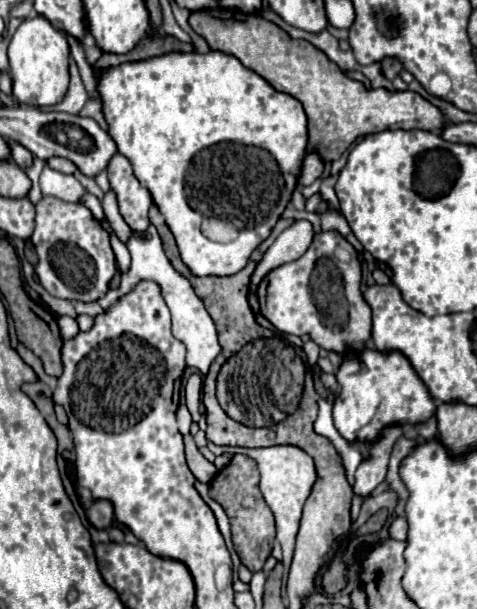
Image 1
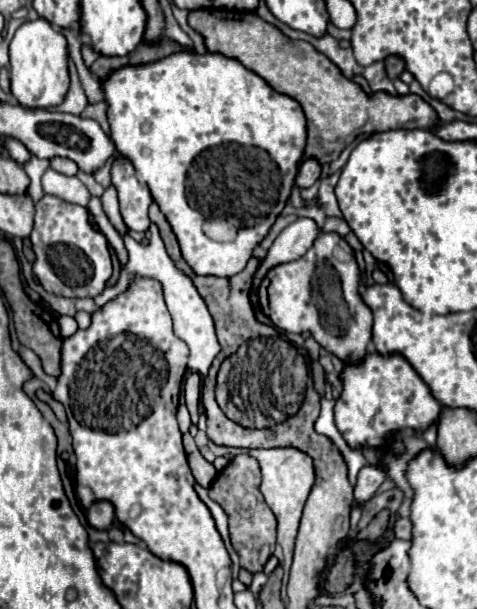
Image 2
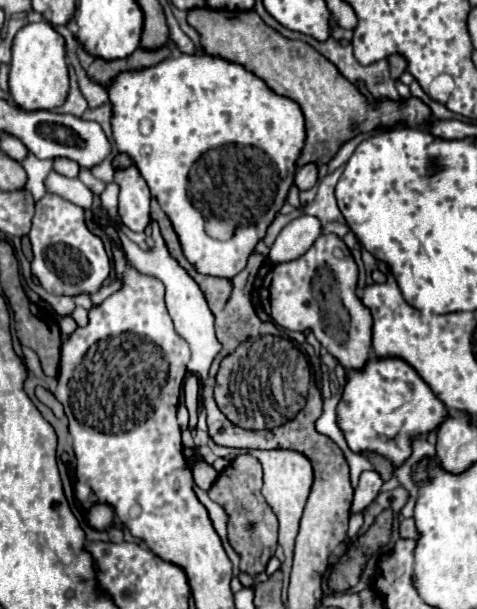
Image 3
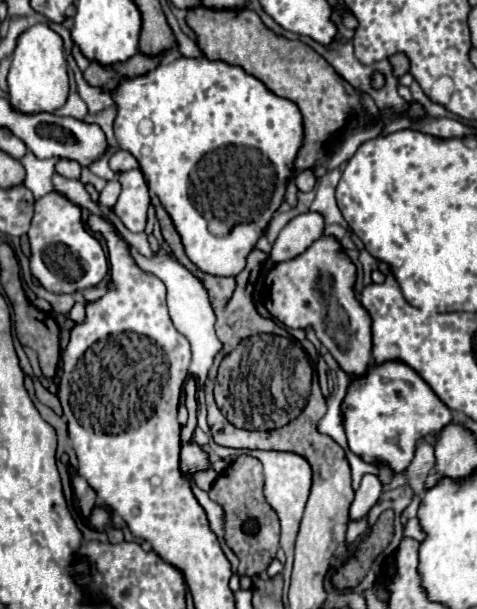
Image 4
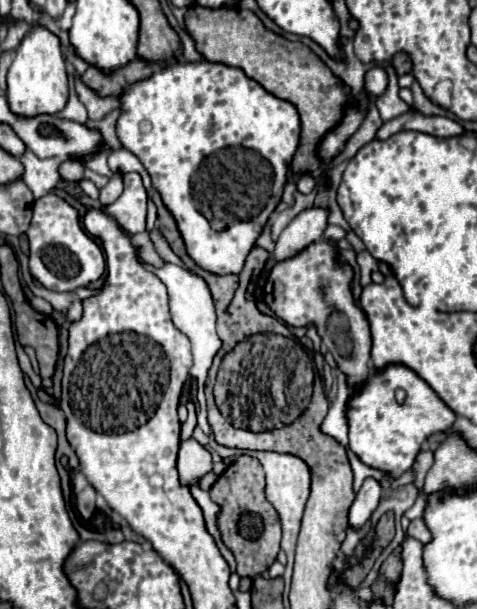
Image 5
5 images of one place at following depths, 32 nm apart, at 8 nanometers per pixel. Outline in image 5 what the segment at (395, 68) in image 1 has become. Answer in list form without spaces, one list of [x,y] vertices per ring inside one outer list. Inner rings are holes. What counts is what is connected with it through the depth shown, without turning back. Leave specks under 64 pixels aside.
[[[398,52],[398,54],[394,54],[394,58],[392,58],[392,66],[396,68],[396,74],[398,74],[398,76],[402,76],[402,74],[410,74],[410,72],[412,72],[412,60],[410,60],[410,56],[408,56],[406,52]]]

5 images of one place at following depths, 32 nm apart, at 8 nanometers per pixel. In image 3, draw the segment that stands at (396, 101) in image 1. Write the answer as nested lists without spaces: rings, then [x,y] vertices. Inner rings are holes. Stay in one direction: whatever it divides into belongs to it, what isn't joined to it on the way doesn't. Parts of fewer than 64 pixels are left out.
[[[192,8],[188,10],[188,24],[200,34],[200,44],[204,48],[204,52],[208,56],[218,56],[224,58],[228,62],[236,62],[242,64],[248,72],[256,74],[260,80],[264,80],[268,84],[268,88],[272,88],[276,94],[292,98],[294,102],[300,104],[304,118],[306,118],[306,144],[300,152],[298,158],[298,168],[302,168],[304,164],[318,164],[324,166],[328,164],[328,160],[332,160],[338,152],[338,148],[352,138],[356,132],[370,132],[376,126],[384,126],[388,128],[388,124],[396,124],[396,122],[406,122],[408,128],[418,128],[422,124],[426,124],[430,120],[430,110],[426,104],[422,104],[418,98],[410,98],[404,100],[402,104],[396,102],[382,102],[376,104],[374,108],[366,104],[364,96],[358,92],[358,88],[354,84],[350,84],[336,68],[334,64],[330,64],[322,54],[318,54],[312,46],[308,46],[302,40],[288,40],[282,34],[278,34],[276,30],[272,30],[270,26],[266,26],[262,22],[262,18],[258,14],[254,14],[254,10],[214,10],[210,12],[210,8]]]

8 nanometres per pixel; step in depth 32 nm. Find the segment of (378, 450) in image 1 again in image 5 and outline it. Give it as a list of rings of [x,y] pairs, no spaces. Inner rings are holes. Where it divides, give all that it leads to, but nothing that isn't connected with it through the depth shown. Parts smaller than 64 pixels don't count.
[[[368,478],[368,480],[364,482],[364,486],[360,488],[360,492],[356,494],[354,504],[350,506],[350,518],[348,518],[348,524],[350,524],[352,530],[358,532],[358,530],[362,530],[362,528],[370,522],[374,510],[378,508],[380,494],[382,494],[380,484],[378,484],[376,480]]]

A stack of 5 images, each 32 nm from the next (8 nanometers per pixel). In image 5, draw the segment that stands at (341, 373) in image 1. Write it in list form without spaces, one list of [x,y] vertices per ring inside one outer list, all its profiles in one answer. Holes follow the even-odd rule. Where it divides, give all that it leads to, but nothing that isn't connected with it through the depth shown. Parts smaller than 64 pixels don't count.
[[[392,364],[382,372],[376,372],[360,394],[348,402],[350,424],[350,450],[370,468],[380,468],[392,478],[400,478],[412,468],[422,444],[436,432],[444,432],[454,426],[456,414],[436,396],[436,392],[410,368]],[[396,390],[406,390],[406,402],[396,404]]]

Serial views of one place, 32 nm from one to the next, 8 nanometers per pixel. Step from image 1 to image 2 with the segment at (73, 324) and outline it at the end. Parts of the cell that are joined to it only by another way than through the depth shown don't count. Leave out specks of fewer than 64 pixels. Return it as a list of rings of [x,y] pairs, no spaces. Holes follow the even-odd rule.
[[[60,316],[58,319],[58,325],[60,328],[61,336],[64,336],[64,339],[68,336],[72,336],[76,330],[78,330],[78,324],[72,316]]]

